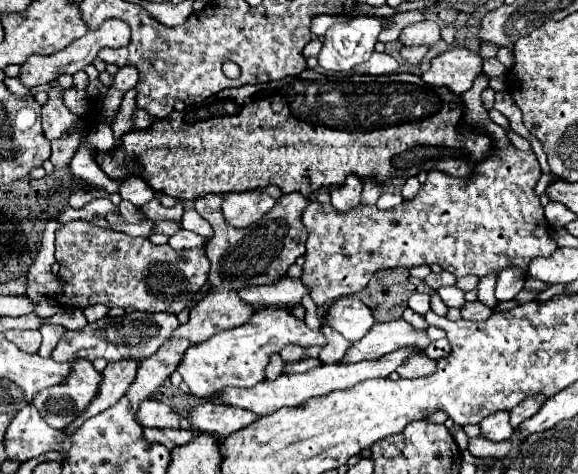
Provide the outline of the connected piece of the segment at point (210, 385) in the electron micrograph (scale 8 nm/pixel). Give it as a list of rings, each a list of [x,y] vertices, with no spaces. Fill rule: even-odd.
[[[266,308],[252,314],[250,322],[242,324],[240,328],[224,330],[206,340],[204,344],[190,346],[178,366],[184,382],[190,386],[190,392],[198,398],[210,398],[218,390],[226,386],[240,386],[250,388],[266,378],[264,370],[268,366],[270,354],[280,352],[288,342],[296,342],[300,346],[324,346],[324,336],[320,330],[308,330],[304,320],[288,314],[286,310]]]

